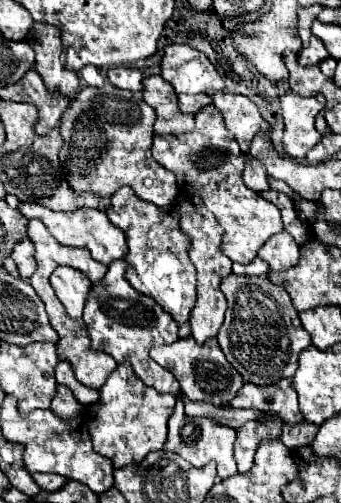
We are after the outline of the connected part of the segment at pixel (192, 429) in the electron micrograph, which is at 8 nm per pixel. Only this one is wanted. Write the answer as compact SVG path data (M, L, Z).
M178 402L174 408L174 414L168 420L168 440L164 444L164 450L170 450L170 452L182 456L196 468L202 468L204 464L214 460L218 464L218 476L228 478L228 476L236 474L234 440L236 440L236 430L232 430L228 426L220 426L208 418L188 418L184 414L182 402Z

